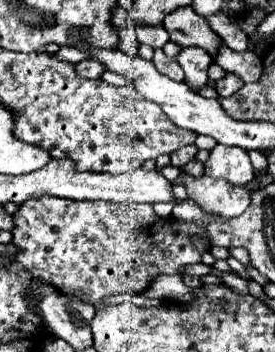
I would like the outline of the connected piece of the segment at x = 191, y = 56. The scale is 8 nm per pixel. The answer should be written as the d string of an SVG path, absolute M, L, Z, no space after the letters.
M181 49L181 53L177 55L177 63L183 67L185 83L191 91L197 93L199 89L207 87L207 69L211 61L209 57L205 57L205 53L201 53L201 49Z

